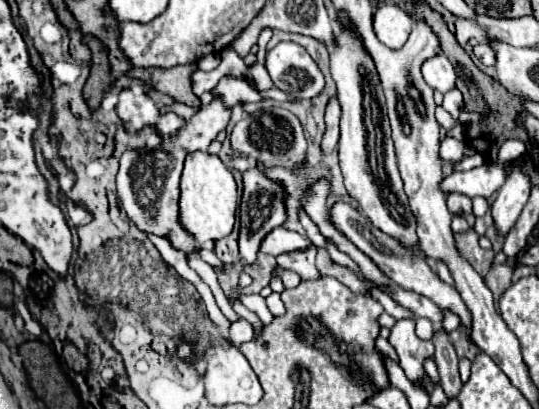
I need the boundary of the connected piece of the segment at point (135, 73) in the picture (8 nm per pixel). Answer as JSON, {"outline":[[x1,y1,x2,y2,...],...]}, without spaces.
{"outline":[[187,63,187,65,177,65,171,69,129,69,129,77,137,77,141,81,145,81,147,85,151,83,151,87,159,93,165,93,169,97,173,97,179,103,185,103,189,107,199,107,199,97,193,95,191,87,189,87,189,75,191,71,195,71,197,65,195,63]]}

